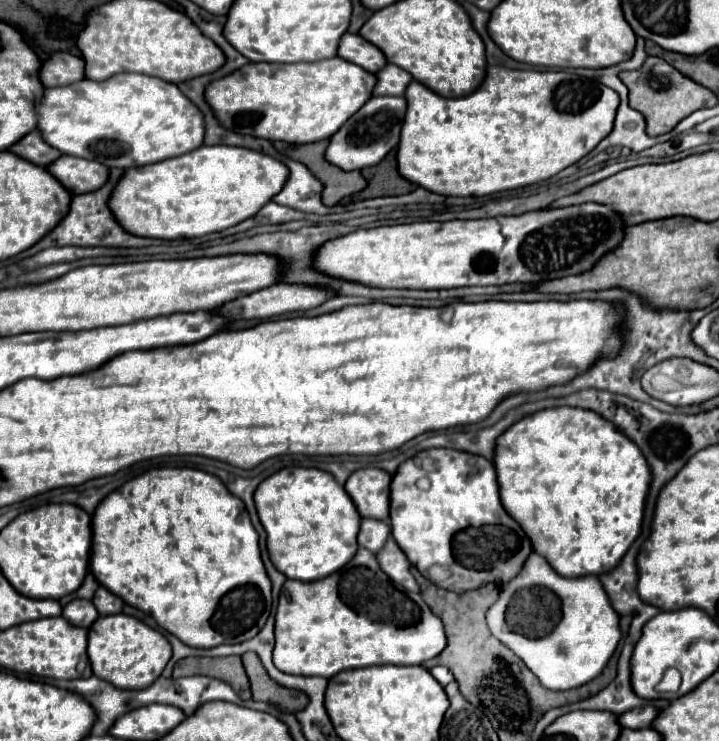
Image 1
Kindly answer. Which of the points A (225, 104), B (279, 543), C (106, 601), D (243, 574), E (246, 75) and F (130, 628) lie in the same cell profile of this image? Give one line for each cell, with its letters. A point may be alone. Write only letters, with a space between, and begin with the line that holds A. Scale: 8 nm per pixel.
A E
B
C
D
F

